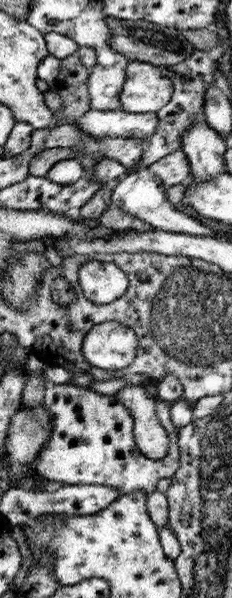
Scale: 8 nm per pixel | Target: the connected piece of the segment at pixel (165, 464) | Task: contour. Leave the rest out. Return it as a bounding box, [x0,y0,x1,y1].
[35,379,180,495]

